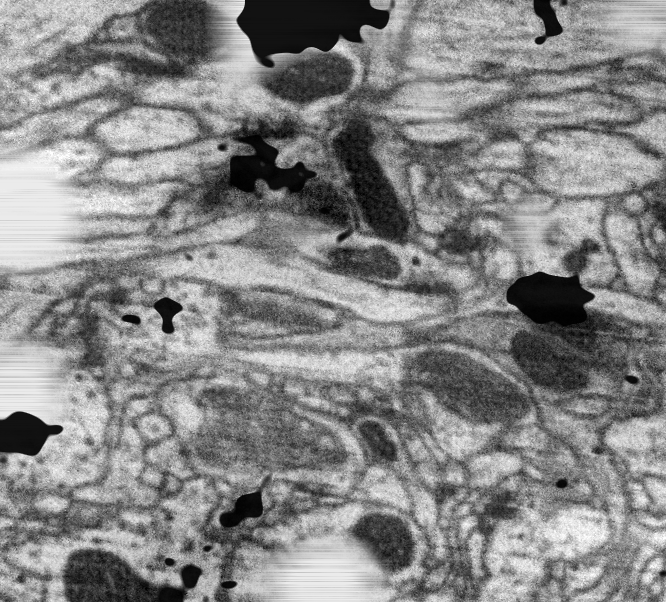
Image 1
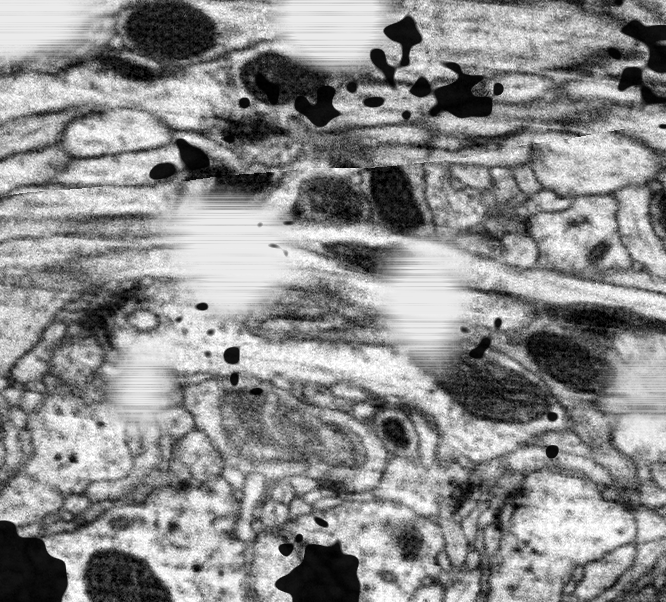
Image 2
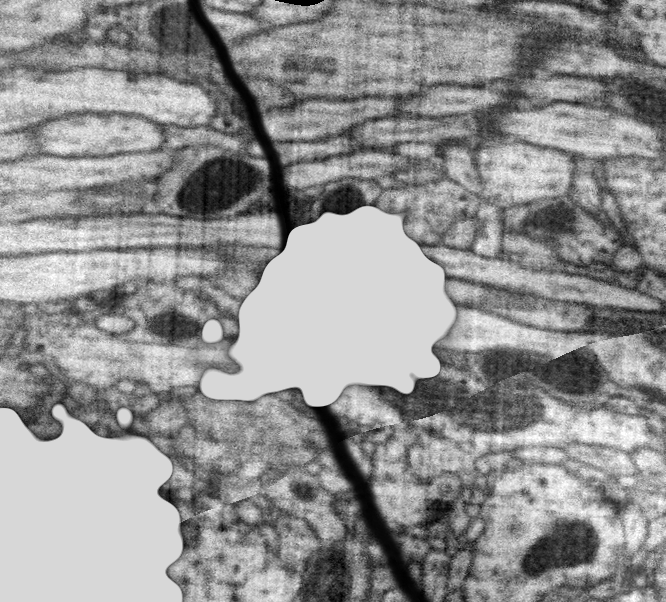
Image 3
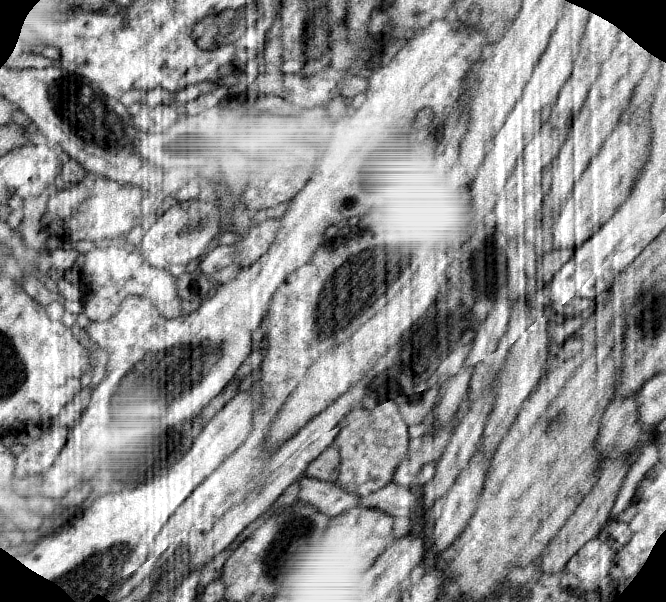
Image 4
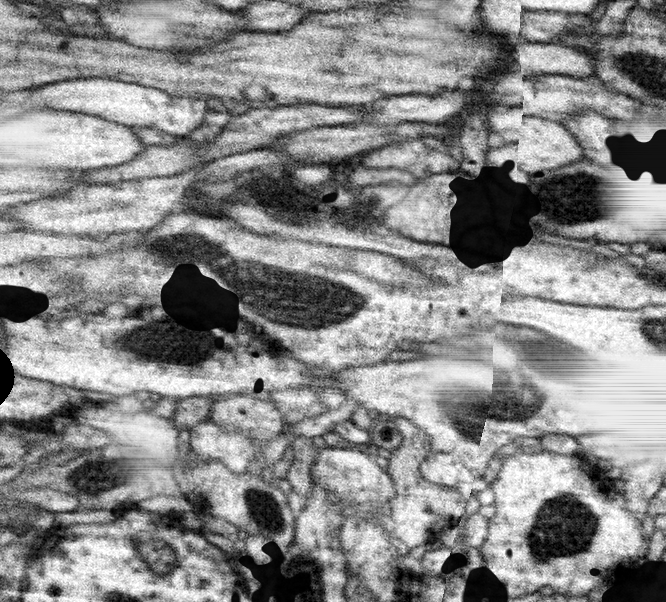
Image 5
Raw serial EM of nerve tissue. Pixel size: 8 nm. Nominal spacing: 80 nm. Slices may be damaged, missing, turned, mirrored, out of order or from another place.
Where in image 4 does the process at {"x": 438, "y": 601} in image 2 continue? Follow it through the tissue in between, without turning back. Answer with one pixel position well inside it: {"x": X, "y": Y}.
{"x": 32, "y": 235}

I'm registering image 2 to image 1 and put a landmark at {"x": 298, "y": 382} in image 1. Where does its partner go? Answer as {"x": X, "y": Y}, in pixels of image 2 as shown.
{"x": 315, "y": 379}

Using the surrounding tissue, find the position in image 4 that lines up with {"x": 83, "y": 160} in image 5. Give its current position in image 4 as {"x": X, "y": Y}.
{"x": 587, "y": 181}

